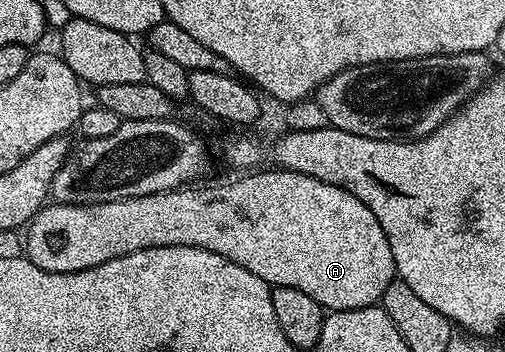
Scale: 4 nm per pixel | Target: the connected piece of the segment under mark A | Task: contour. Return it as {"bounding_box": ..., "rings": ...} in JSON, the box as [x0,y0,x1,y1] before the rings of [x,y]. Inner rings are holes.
{"bounding_box":[26,168,397,312],"rings":[[[260,168],[237,178],[240,178],[237,182],[224,182],[221,186],[177,188],[141,198],[93,202],[90,206],[65,202],[46,204],[26,227],[26,257],[46,272],[65,274],[94,268],[106,264],[106,260],[146,248],[197,246],[218,252],[218,256],[226,256],[226,260],[246,268],[246,272],[258,276],[271,287],[298,288],[298,292],[314,296],[314,300],[318,300],[328,312],[366,308],[379,303],[382,292],[386,292],[392,279],[397,277],[394,252],[390,252],[390,240],[386,240],[378,216],[374,216],[358,196],[346,192],[341,186],[326,184],[314,176],[293,170]]]}

